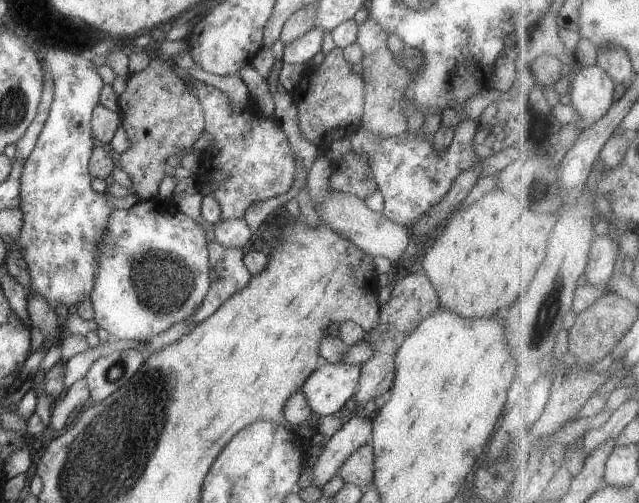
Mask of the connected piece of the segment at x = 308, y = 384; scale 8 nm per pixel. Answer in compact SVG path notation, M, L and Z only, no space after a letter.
M327 363L310 373L301 391L313 414L330 416L336 414L355 394L360 375L360 365Z

